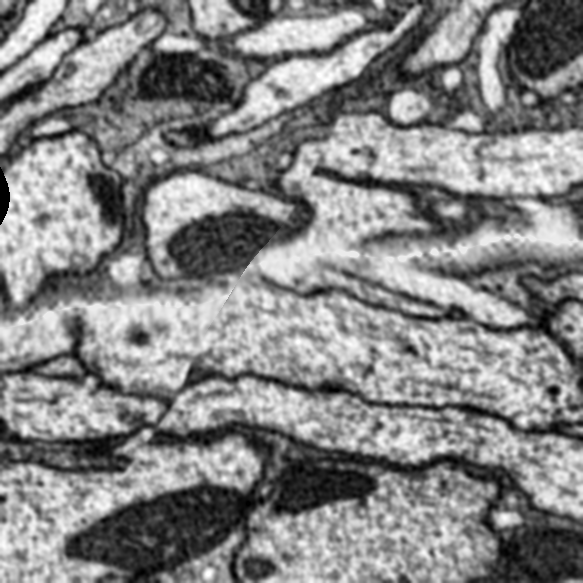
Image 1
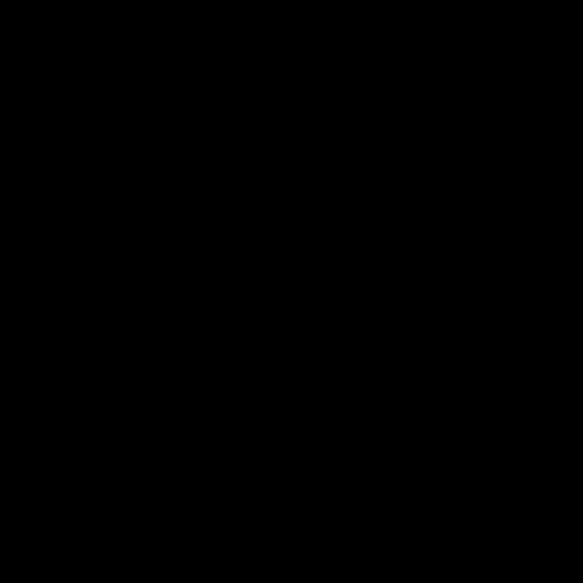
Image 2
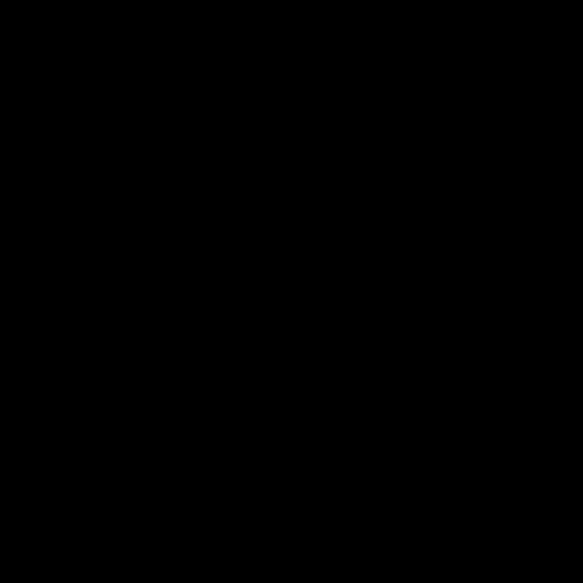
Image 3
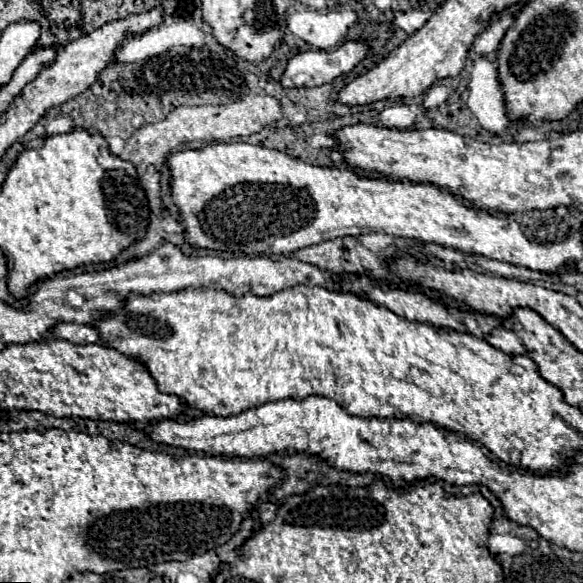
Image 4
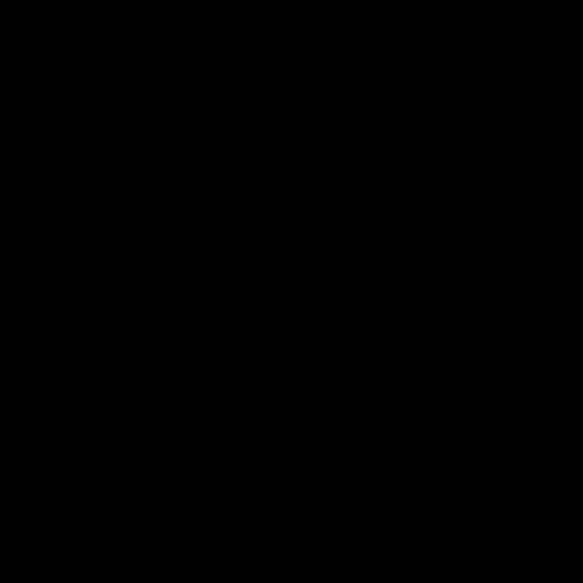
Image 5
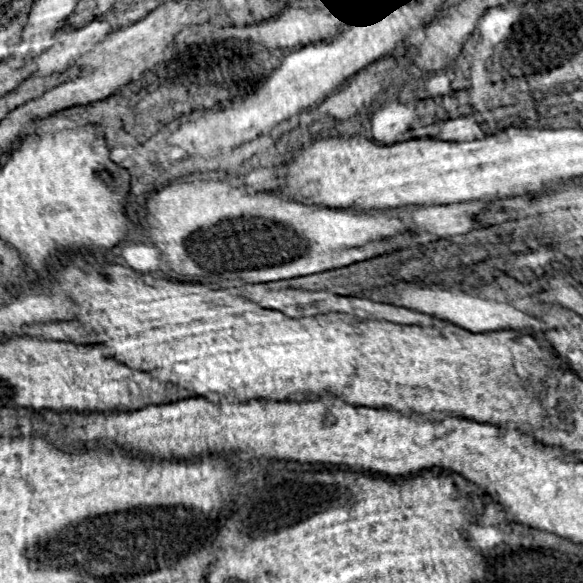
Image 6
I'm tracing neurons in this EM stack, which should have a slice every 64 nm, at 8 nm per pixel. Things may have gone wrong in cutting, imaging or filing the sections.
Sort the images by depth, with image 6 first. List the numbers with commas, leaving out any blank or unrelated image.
6, 1, 4

